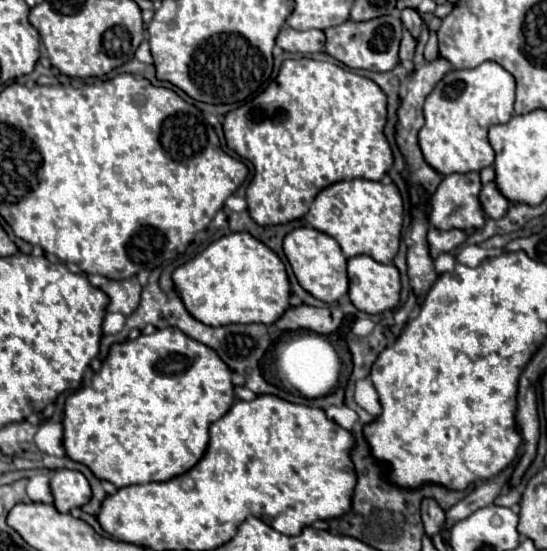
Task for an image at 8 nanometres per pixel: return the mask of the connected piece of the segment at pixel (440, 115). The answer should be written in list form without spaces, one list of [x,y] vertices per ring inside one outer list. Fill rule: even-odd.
[[[494,61],[474,69],[450,69],[424,103],[424,125],[418,133],[418,145],[426,163],[442,175],[482,171],[494,163],[494,149],[488,141],[488,129],[494,123],[506,123],[514,113],[516,83],[514,77]]]

